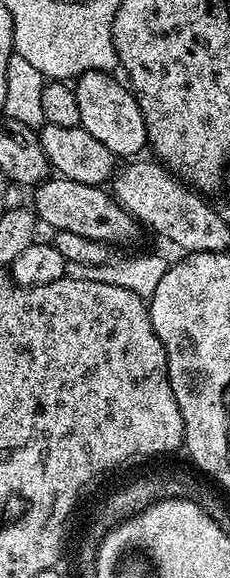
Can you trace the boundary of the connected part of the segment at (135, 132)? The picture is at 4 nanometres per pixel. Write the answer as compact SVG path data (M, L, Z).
M91 69L79 76L73 88L77 95L77 107L81 111L81 128L89 131L89 135L93 135L93 139L98 139L104 147L109 147L109 151L113 151L116 158L131 159L142 154L139 153L142 149L148 148L147 132L134 92L120 81L111 73Z

